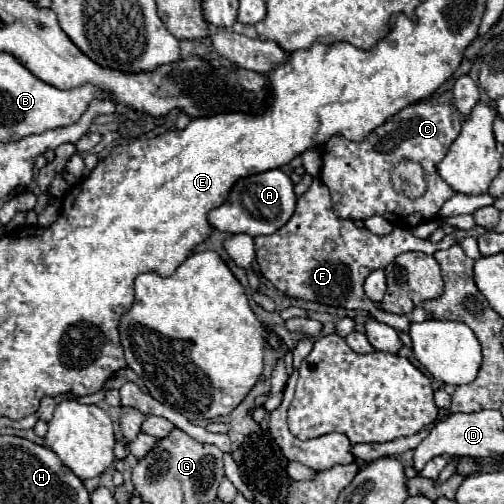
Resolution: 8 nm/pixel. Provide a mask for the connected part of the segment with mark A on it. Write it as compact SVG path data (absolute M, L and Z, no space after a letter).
M271 169L259 175L239 179L231 189L229 199L209 213L209 223L223 233L247 233L251 237L271 235L291 219L295 211L295 201L297 195L293 191L291 177L281 169Z

